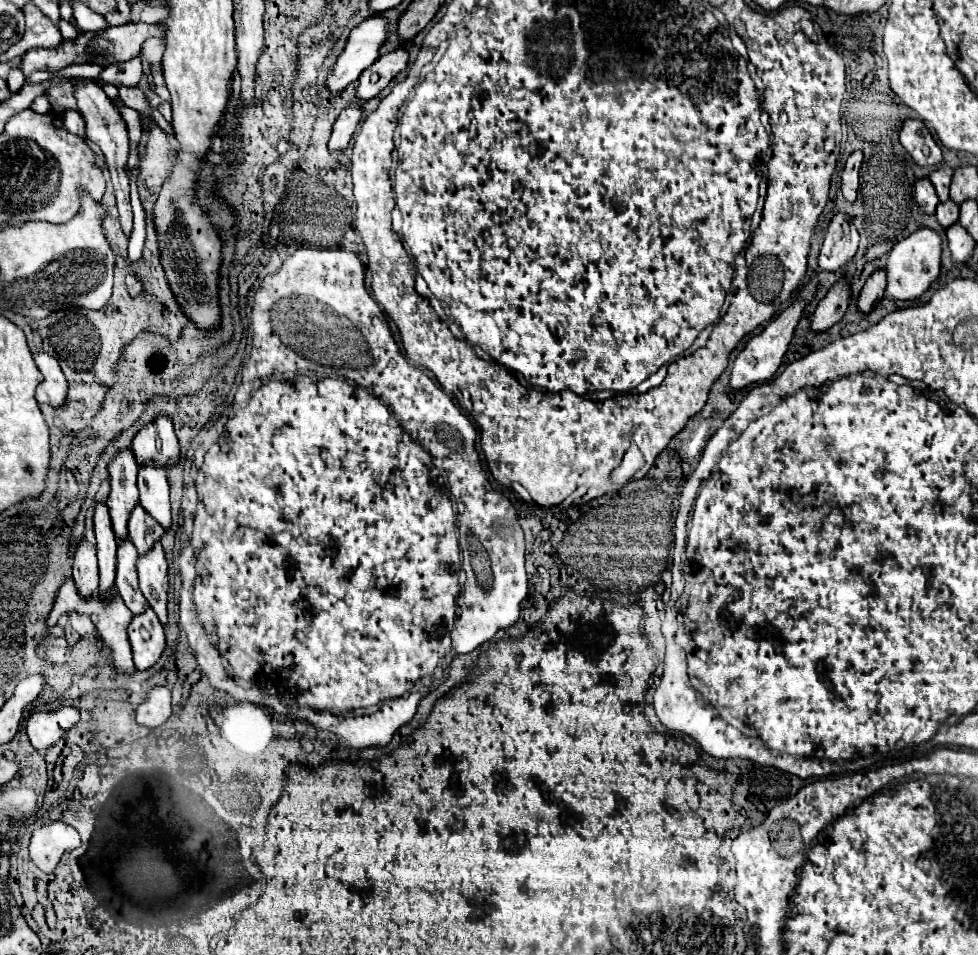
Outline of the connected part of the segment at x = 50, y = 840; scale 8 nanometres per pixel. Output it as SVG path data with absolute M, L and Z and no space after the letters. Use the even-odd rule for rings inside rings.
M52 822L34 832L30 840L30 858L46 874L52 874L64 852L82 844L76 828L64 822Z

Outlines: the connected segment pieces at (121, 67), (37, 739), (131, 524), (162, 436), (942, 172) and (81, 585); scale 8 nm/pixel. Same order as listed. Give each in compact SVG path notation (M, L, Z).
M134 58L134 60L122 62L122 64L106 66L102 70L100 78L114 86L138 86L138 82L142 78L142 60Z
M60 706L56 712L36 712L26 722L26 734L34 750L42 752L52 748L78 720L80 714L72 706Z
M136 506L130 514L128 520L128 538L132 540L132 544L136 544L138 554L148 552L148 548L152 548L152 544L156 544L164 534L164 528L152 520L152 516L148 516L148 512L144 512L144 508Z
M158 416L154 422L140 428L132 444L136 464L154 464L160 468L174 468L180 462L180 444L174 434L170 418Z
M940 166L936 168L934 172L930 172L930 180L938 192L938 198L940 202L946 202L948 200L948 190L950 190L950 180L952 180L952 168L950 166Z
M82 542L74 554L74 568L72 578L76 590L84 600L92 598L98 590L98 560L96 560L96 546L90 542Z

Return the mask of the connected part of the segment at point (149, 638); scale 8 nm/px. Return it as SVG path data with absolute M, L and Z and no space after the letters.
M148 608L144 614L132 618L130 628L128 628L128 638L132 644L134 664L138 670L152 668L166 648L164 626L160 624L160 620L152 612L152 608Z

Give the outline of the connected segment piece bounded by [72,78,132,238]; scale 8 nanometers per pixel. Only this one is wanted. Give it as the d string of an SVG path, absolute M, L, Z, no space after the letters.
M74 78L72 82L74 88L74 98L78 104L78 110L86 122L86 136L88 140L92 140L94 144L98 144L108 160L108 170L112 176L112 184L114 184L114 194L116 194L116 202L118 202L118 212L120 212L120 224L122 224L122 232L126 234L126 238L130 238L132 232L132 208L130 208L130 186L128 186L128 174L124 170L126 160L128 160L128 132L126 132L126 124L120 116L120 112L116 108L112 108L112 102L108 100L108 96L102 92L102 88L98 84L94 84L92 80L86 78Z

